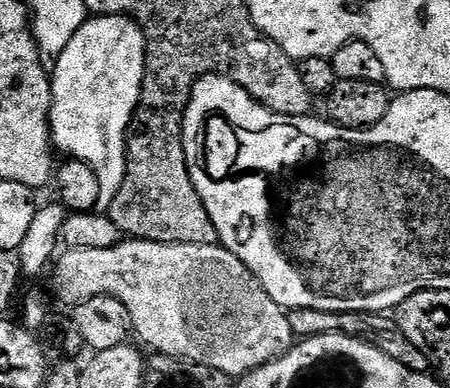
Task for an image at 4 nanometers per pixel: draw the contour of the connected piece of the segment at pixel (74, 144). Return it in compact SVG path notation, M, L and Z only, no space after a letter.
M90 16L75 31L71 43L67 43L63 55L59 55L57 66L51 71L53 102L49 112L49 132L54 150L74 161L82 161L95 171L101 188L101 205L108 207L115 199L125 178L125 134L137 111L141 98L141 84L145 74L145 36L129 17Z

